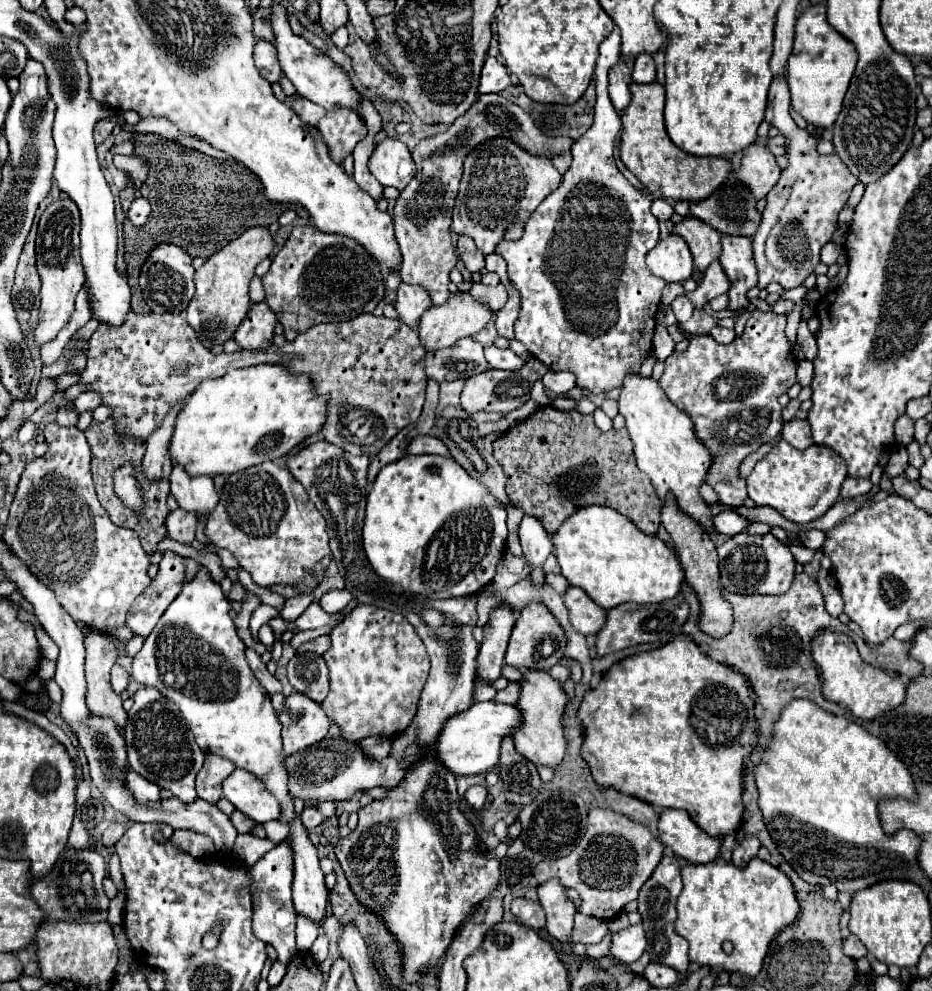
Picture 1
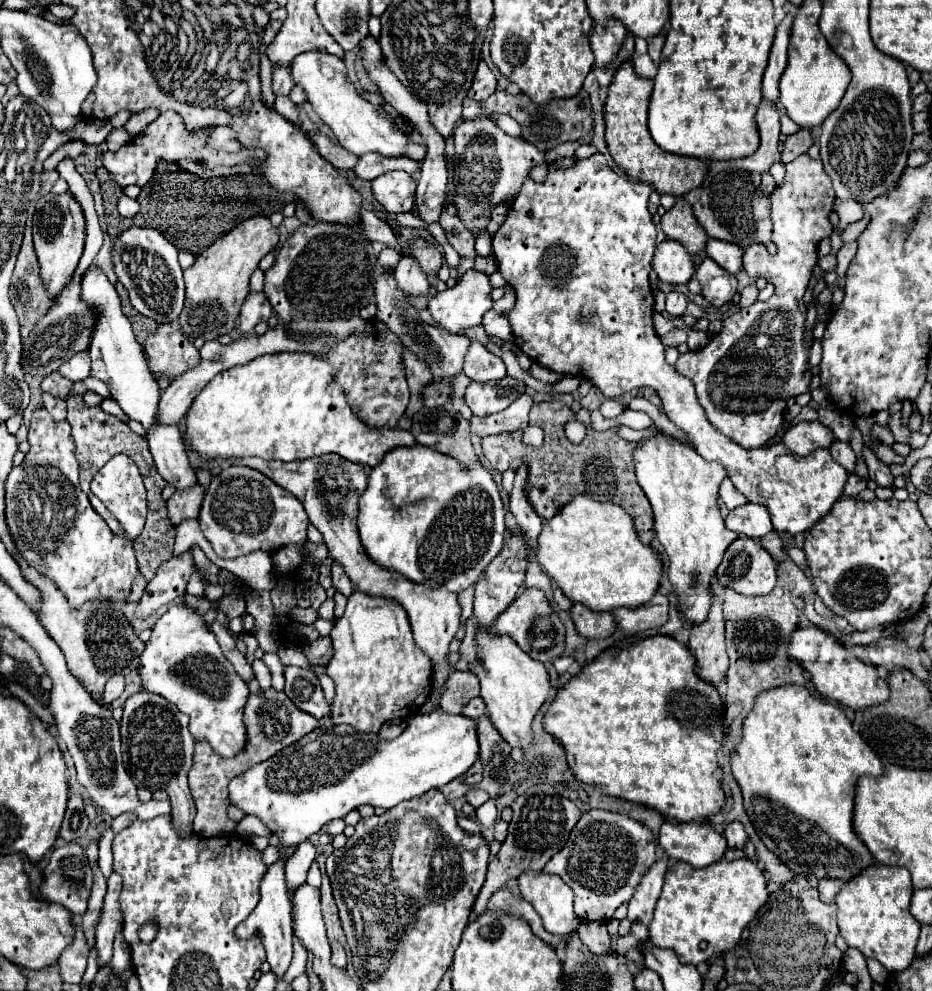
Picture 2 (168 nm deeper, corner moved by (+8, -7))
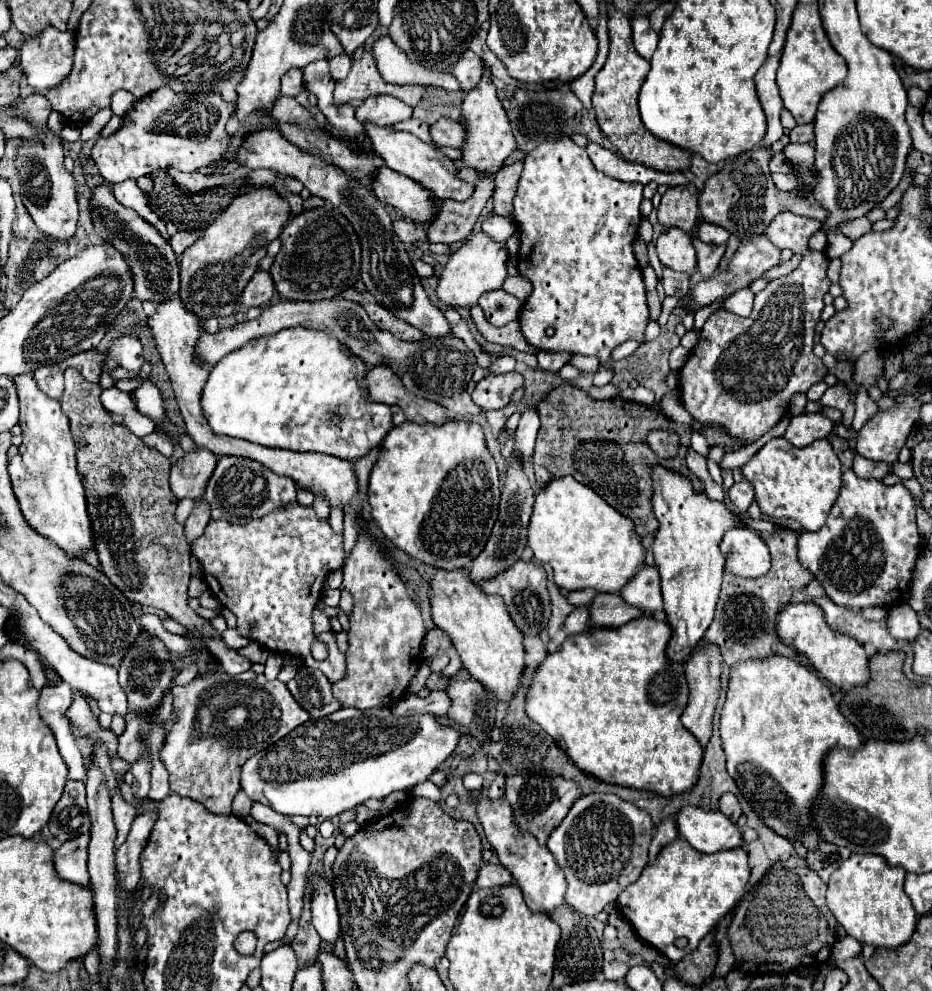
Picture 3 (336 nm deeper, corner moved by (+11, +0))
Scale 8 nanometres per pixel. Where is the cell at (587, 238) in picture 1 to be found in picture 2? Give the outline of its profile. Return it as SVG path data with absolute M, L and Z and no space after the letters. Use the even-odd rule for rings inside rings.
M596 152L592 154L590 158L586 160L576 160L570 168L554 168L554 166L548 166L548 178L544 184L534 184L530 178L528 178L528 184L524 184L524 192L516 198L516 202L512 202L510 206L510 212L506 216L506 222L504 226L500 226L500 230L492 236L492 254L498 262L498 272L502 274L502 278L514 288L516 292L516 306L508 312L508 320L510 320L510 326L512 326L512 334L514 334L514 342L518 344L518 348L530 358L534 360L536 364L556 372L556 374L562 374L562 376L578 376L578 378L584 378L588 382L592 382L604 396L608 398L616 398L616 396L622 396L630 390L638 390L638 388L654 388L658 392L658 396L662 398L662 406L664 406L664 412L666 416L680 428L686 432L692 448L704 458L704 460L712 460L712 462L718 462L726 468L728 472L728 478L732 480L732 484L736 486L736 490L740 494L744 494L748 498L748 502L754 502L754 504L762 504L768 508L770 512L770 518L772 518L772 524L776 530L784 530L784 532L794 532L794 534L802 534L802 532L808 532L824 514L828 514L834 506L834 502L840 500L842 496L842 488L844 488L844 480L848 478L848 472L830 456L830 450L828 448L818 448L814 450L812 454L808 454L806 458L802 456L796 456L792 452L788 452L788 448L778 442L774 446L764 446L764 448L756 448L756 450L744 450L740 448L736 442L728 440L724 434L718 434L714 432L714 428L708 424L706 416L704 416L704 410L700 408L698 404L698 398L696 398L696 390L694 390L694 384L692 380L688 380L686 376L680 376L676 372L674 366L666 364L664 360L664 344L660 342L660 338L656 336L654 332L654 326L652 326L652 314L654 314L654 294L652 294L652 288L650 288L650 260L652 260L652 254L654 254L654 248L656 248L656 228L652 224L652 216L646 208L648 204L648 198L650 198L650 192L652 188L648 184L640 184L640 182L626 182L622 176L616 176L616 172L606 164L606 158ZM764 484L768 486L768 492L764 494ZM762 492L762 494L758 494Z

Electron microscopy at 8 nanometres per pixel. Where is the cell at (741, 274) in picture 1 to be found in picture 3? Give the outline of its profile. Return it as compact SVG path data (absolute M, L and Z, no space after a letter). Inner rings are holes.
M703 221L703 223L699 223L697 237L699 237L703 243L721 245L721 243L727 243L727 239L729 239L729 233L727 233L723 227L719 227L719 225L711 225L711 223Z

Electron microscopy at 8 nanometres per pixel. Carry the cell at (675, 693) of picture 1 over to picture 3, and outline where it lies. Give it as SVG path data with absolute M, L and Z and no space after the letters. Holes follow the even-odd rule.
M639 617L629 621L627 625L615 627L615 629L595 629L595 631L587 631L581 635L573 635L567 637L563 641L563 645L559 647L559 651L549 653L541 665L537 667L533 681L529 685L527 691L527 699L525 699L525 711L527 715L545 731L549 733L555 743L571 757L571 761L585 773L605 781L605 783L613 783L613 785L623 785L623 787L635 787L635 789L643 789L643 791L653 791L653 793L661 793L661 795L679 795L689 791L695 783L697 783L697 775L699 775L699 765L703 759L703 749L701 745L695 741L695 737L681 725L681 713L687 705L687 681L685 681L685 673L683 673L683 665L681 663L673 663L667 659L665 655L665 647L671 639L671 627L665 621L657 621L653 617Z

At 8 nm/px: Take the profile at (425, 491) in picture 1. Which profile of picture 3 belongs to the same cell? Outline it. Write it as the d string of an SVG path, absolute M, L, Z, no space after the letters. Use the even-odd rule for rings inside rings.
M455 419L443 425L403 421L399 427L393 427L381 443L379 459L369 477L369 505L379 531L397 549L441 569L465 567L481 553L497 521L499 495L499 471L485 445L483 429L477 423Z

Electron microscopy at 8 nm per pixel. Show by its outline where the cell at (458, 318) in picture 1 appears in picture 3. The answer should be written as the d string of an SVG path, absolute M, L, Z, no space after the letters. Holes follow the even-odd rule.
M479 231L473 233L451 257L449 263L445 265L441 279L439 279L439 287L437 287L437 295L441 301L445 301L447 305L461 305L461 307L471 307L473 303L477 303L479 297L483 293L489 293L493 289L499 289L503 285L503 281L507 279L507 257L509 257L509 249L507 243L499 243L495 239L491 239L487 233Z

